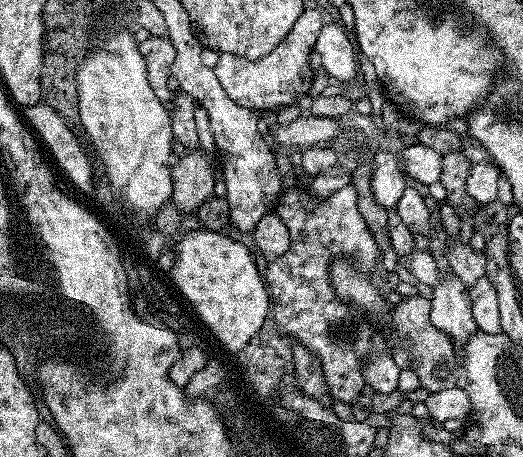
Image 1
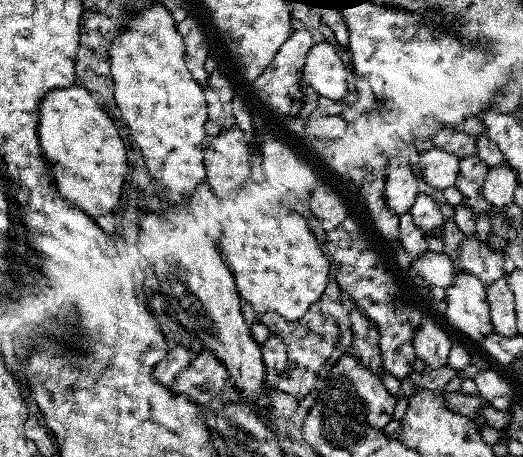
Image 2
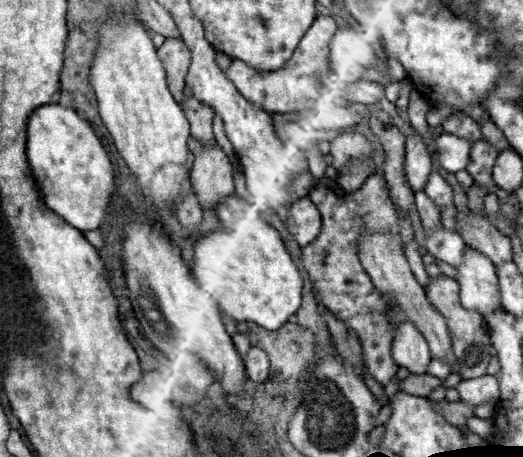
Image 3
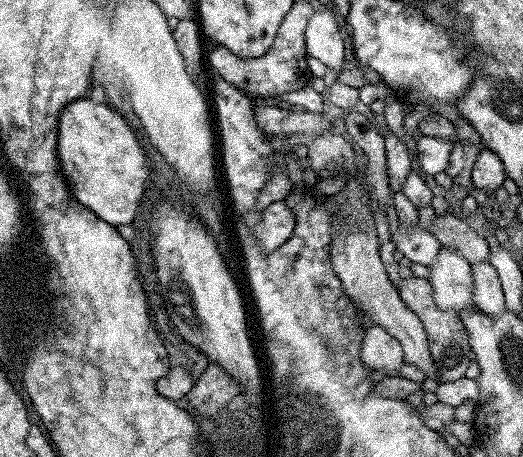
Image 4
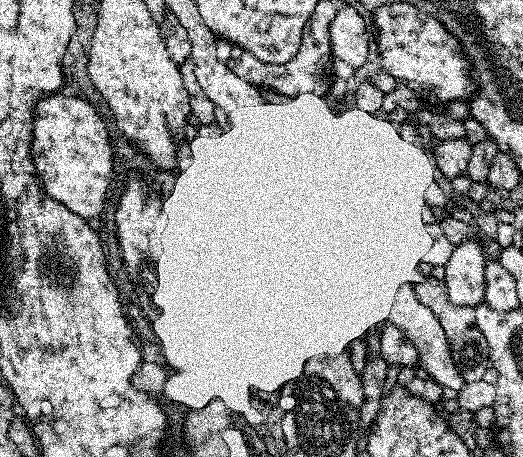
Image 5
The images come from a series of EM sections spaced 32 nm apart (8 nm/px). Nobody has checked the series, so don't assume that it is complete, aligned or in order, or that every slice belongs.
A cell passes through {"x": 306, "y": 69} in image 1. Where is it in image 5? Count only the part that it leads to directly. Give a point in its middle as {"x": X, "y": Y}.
{"x": 309, "y": 76}

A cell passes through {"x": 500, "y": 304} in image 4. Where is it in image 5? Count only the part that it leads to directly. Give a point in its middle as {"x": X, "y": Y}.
{"x": 502, "y": 295}

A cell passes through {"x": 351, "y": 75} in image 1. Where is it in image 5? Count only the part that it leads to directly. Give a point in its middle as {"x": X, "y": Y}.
{"x": 349, "y": 34}

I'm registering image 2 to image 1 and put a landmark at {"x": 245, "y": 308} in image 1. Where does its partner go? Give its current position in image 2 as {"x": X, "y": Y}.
{"x": 305, "y": 276}

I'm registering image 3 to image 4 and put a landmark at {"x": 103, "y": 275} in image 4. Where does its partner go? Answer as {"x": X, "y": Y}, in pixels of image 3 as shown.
{"x": 73, "y": 279}

